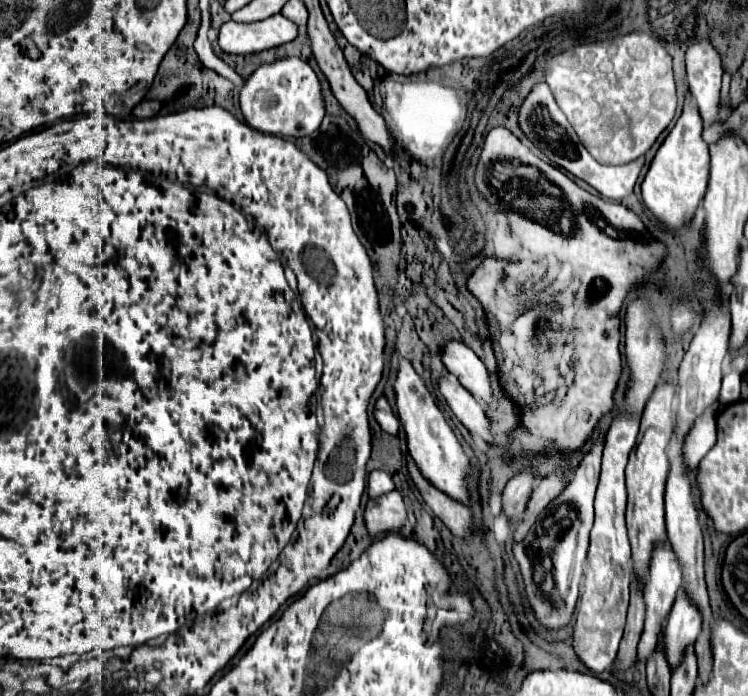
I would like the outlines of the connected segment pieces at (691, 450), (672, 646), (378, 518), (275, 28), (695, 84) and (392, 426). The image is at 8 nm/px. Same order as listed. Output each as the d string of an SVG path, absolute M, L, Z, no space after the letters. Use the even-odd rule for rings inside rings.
M709 409L709 413L705 413L705 421L697 421L697 429L693 429L693 433L689 433L689 441L685 441L685 457L689 457L689 465L697 467L715 443L717 413L715 409Z
M685 587L677 591L677 599L671 607L671 613L667 617L665 625L665 643L669 649L669 665L677 665L681 653L685 651L685 645L693 643L697 635L701 633L703 617L697 607L697 603L689 597Z
M397 489L367 501L365 525L371 537L379 533L387 533L387 531L399 531L405 519L407 519L405 501Z
M281 13L257 23L229 21L219 31L219 47L225 53L249 55L271 47L279 47L297 37L297 25Z
M701 41L689 47L687 59L687 83L703 123L709 127L719 121L719 91L721 91L721 59L709 41Z
M387 397L377 399L377 403L375 403L375 419L379 421L381 429L391 433L391 435L397 435L399 429L401 429L401 421L399 421L395 409L389 405Z

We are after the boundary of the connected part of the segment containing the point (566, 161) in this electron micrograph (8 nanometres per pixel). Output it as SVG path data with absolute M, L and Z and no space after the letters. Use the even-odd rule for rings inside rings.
M539 83L537 87L533 87L533 91L527 95L527 99L521 105L521 113L519 113L519 125L523 129L523 133L559 167L567 169L571 175L587 181L593 189L597 189L603 197L607 199L623 199L627 195L633 193L635 181L639 177L639 171L643 167L643 157L625 163L625 165L603 165L599 161L595 161L591 157L591 153L581 145L575 129L569 125L565 113L561 113L551 89L547 87L547 83Z

